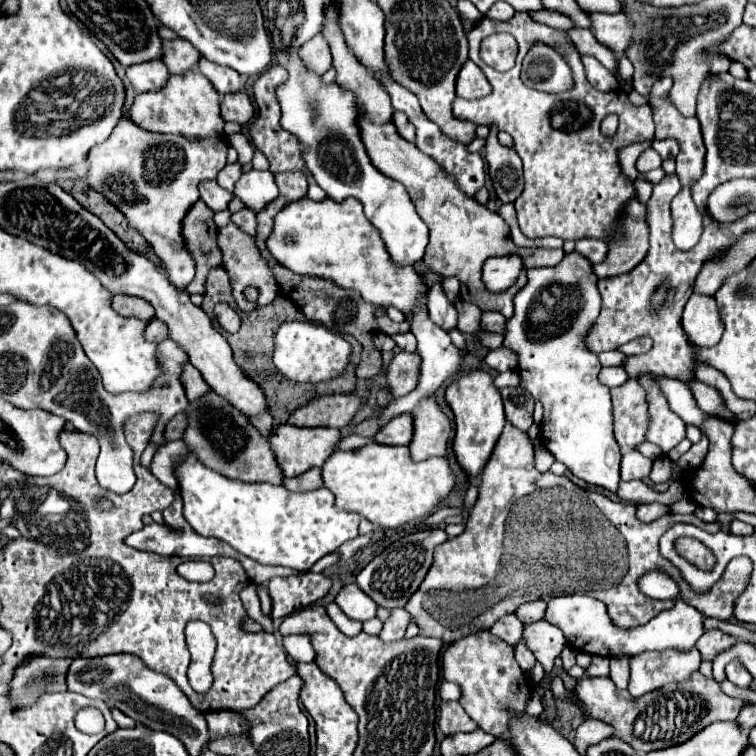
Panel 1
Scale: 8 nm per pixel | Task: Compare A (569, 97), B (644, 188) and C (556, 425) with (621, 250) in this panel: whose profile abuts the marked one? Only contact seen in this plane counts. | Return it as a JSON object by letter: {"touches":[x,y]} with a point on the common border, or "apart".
{"A":{"touches":[619,214]},"B":{"touches":[640,201]},"C":{"touches":[594,272]}}

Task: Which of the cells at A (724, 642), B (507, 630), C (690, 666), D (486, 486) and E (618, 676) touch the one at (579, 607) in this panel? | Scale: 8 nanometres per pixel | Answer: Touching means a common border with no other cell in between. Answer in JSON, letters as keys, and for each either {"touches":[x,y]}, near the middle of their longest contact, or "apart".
{"A":{"touches":[700,637]},"B":"apart","C":{"touches":[663,650]},"D":{"touches":[607,609]},"E":{"touches":[620,655]}}

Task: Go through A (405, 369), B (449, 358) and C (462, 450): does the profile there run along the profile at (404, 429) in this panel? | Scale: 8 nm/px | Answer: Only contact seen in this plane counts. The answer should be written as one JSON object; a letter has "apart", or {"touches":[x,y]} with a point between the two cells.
{"A":"apart","B":{"touches":[395,417]},"C":"apart"}

